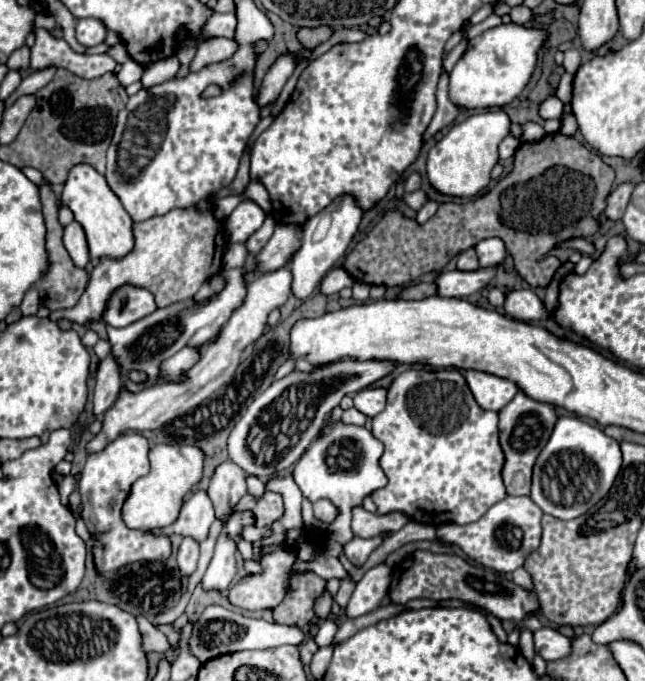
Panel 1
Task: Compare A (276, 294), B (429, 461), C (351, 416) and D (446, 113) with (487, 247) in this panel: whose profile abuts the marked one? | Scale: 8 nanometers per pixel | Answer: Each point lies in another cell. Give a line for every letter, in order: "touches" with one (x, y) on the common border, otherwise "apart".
A: apart
B: apart
C: apart
D: apart

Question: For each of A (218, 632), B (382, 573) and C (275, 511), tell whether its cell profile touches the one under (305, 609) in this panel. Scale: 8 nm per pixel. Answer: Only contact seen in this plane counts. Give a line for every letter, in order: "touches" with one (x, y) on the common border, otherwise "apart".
A: touches (288, 624)
B: apart
C: apart

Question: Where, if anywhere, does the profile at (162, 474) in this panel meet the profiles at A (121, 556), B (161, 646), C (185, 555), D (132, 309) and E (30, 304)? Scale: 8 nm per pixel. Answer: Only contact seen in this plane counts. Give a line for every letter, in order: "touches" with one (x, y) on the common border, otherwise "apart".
A: touches (128, 494)
B: apart
C: apart
D: apart
E: apart

